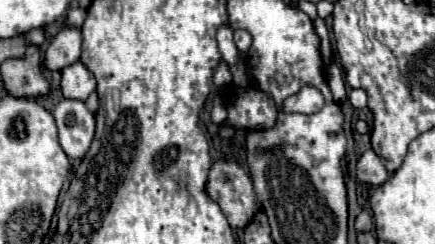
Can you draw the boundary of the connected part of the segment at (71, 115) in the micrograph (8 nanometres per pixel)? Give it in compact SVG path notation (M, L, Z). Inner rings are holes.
M61 100L53 112L59 128L59 144L69 160L83 158L95 134L95 118L81 100Z

